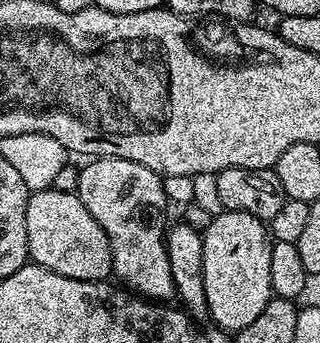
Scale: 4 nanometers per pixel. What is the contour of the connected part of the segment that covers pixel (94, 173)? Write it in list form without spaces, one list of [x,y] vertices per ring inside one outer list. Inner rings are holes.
[[[95,157],[84,163],[80,166],[76,195],[83,207],[91,211],[95,223],[103,227],[111,243],[112,276],[142,299],[172,302],[177,288],[165,246],[167,198],[161,174],[151,171],[151,167],[143,167],[143,163],[118,157]]]

